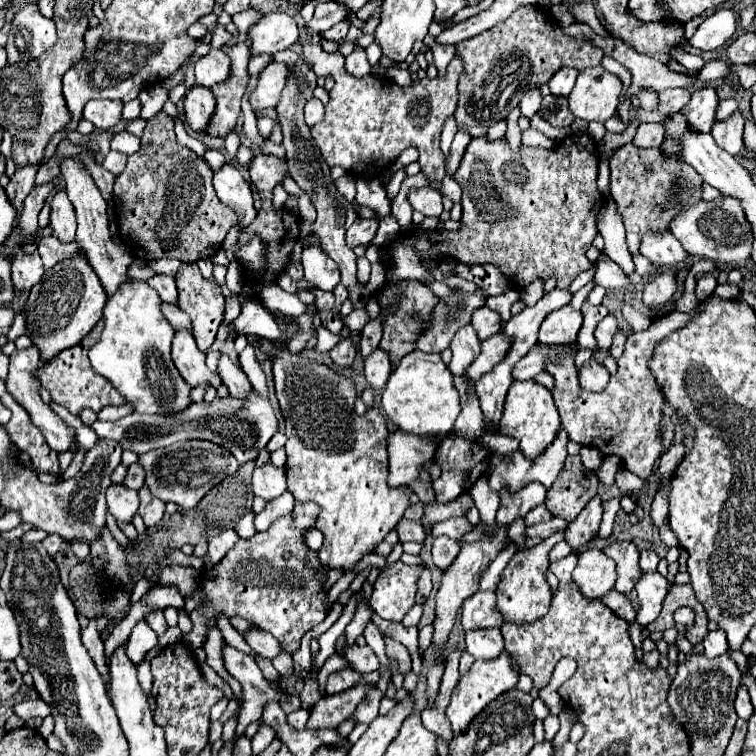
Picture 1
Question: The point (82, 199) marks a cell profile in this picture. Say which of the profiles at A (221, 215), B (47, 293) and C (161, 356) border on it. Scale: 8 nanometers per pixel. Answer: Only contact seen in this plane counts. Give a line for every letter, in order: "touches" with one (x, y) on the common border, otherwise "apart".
A: touches (127, 250)
B: touches (95, 275)
C: touches (117, 289)

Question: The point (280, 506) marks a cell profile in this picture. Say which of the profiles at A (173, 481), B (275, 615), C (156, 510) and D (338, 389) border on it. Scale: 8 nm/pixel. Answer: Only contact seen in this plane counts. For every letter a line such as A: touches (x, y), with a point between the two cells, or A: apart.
A: apart
B: touches (279, 518)
C: apart
D: touches (292, 494)

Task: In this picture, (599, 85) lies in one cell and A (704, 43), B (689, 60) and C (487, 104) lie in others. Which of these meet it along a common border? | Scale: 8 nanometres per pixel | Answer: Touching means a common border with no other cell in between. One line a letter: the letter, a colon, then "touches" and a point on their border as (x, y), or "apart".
A: apart
B: apart
C: touches (590, 66)

